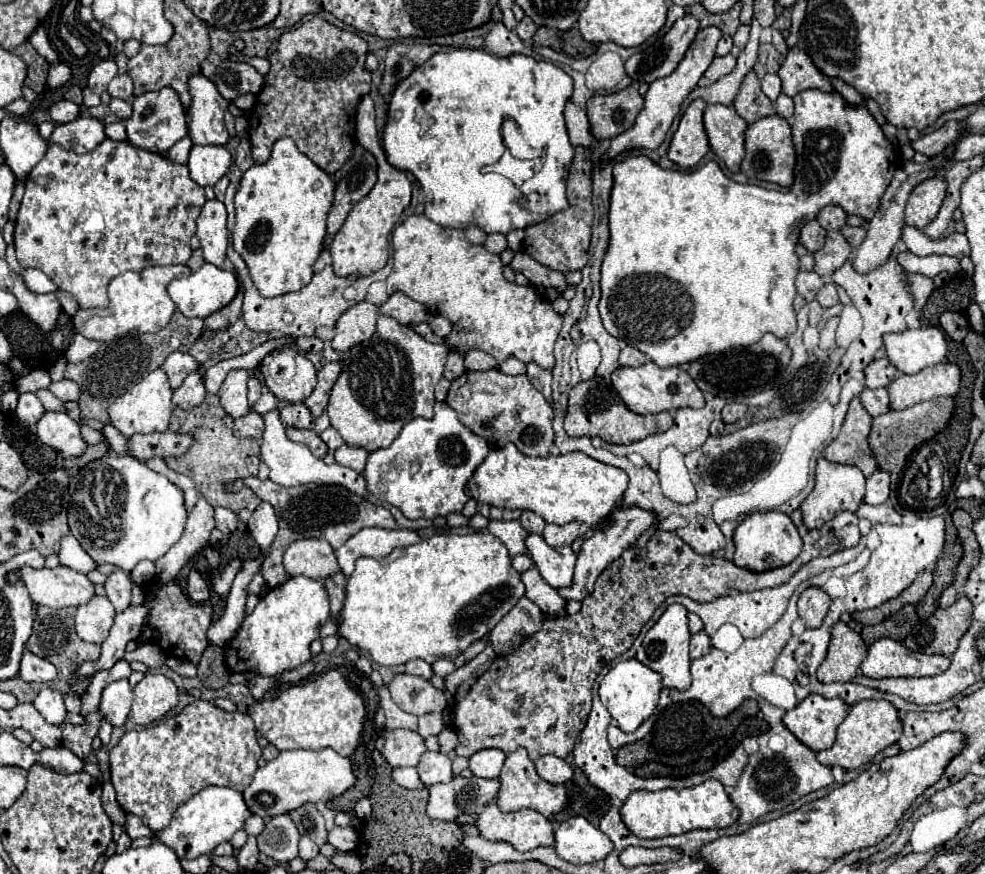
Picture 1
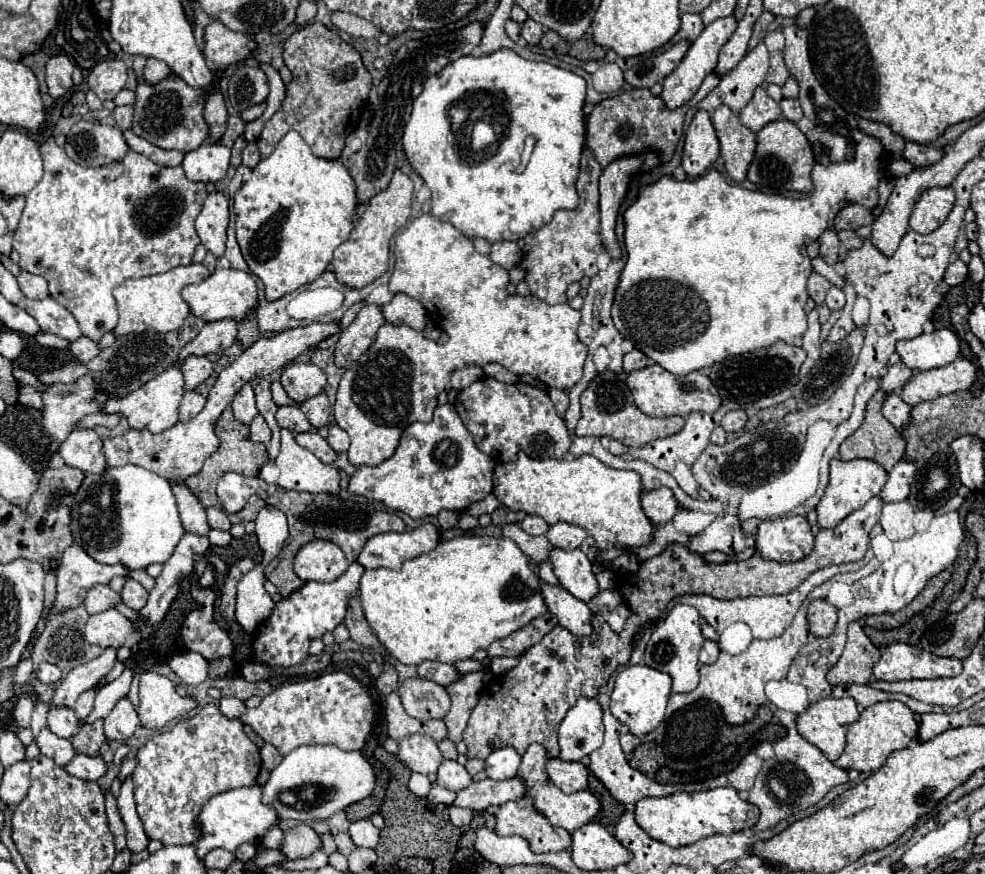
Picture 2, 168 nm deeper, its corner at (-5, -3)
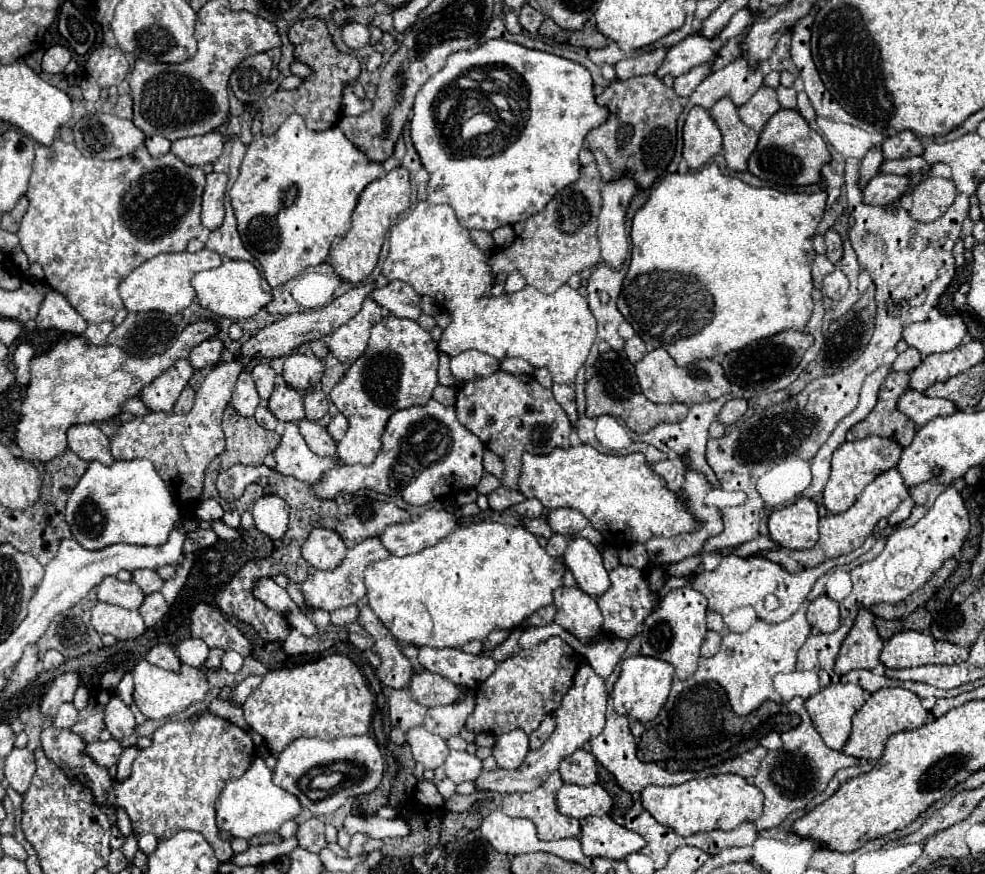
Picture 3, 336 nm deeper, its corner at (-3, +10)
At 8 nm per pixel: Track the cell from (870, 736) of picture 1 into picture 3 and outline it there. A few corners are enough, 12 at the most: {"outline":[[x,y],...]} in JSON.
{"outline":[[881,688],[853,718],[847,756],[879,760],[887,738],[929,712],[905,688]]}

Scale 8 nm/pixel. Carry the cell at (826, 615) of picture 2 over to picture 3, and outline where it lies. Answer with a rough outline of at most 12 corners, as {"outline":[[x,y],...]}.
{"outline":[[829,596],[807,608],[809,624],[819,632],[839,628],[839,606]]}

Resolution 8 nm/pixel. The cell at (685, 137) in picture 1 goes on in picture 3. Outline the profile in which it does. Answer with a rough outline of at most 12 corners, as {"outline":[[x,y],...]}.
{"outline":[[693,106],[683,128],[691,170],[721,152],[721,132],[705,108]]}

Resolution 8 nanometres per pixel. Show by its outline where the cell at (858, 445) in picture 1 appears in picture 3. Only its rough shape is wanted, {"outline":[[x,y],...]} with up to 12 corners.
{"outline":[[893,370],[875,410],[847,432],[849,442],[867,436],[913,442],[915,422],[897,410],[911,390],[909,374]]}

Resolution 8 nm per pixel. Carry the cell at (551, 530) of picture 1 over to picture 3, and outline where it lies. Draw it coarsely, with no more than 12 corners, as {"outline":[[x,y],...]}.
{"outline":[[575,508],[551,510],[553,532],[577,536],[587,518]]}

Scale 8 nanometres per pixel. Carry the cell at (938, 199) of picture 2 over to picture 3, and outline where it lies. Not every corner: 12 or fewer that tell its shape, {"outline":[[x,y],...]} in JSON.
{"outline":[[925,178],[913,192],[911,218],[933,222],[955,200],[955,182]]}

